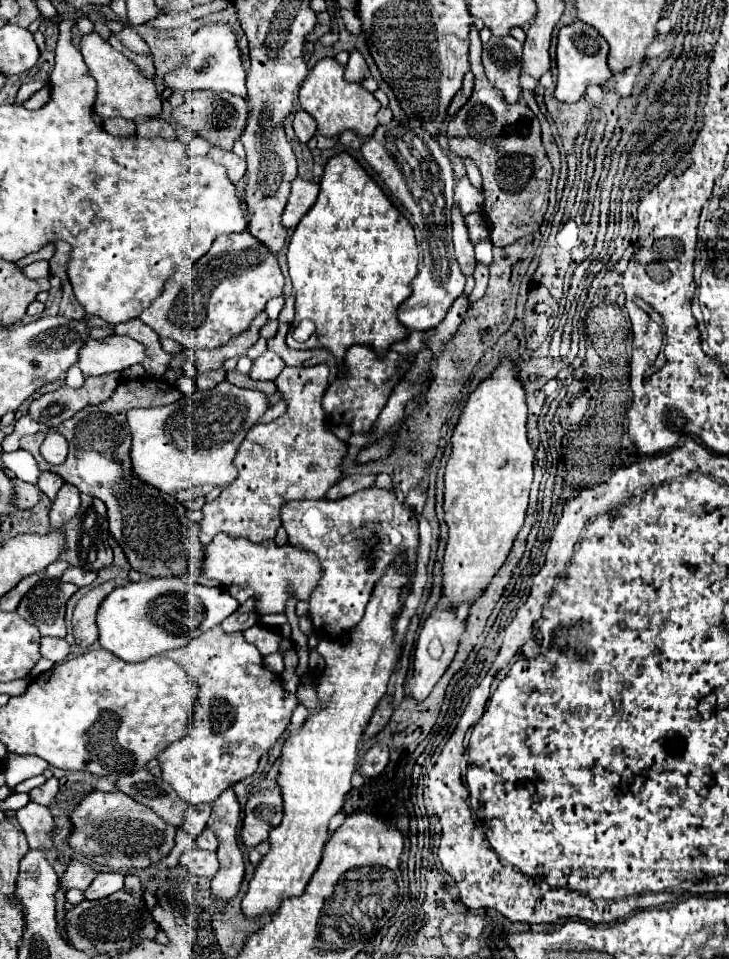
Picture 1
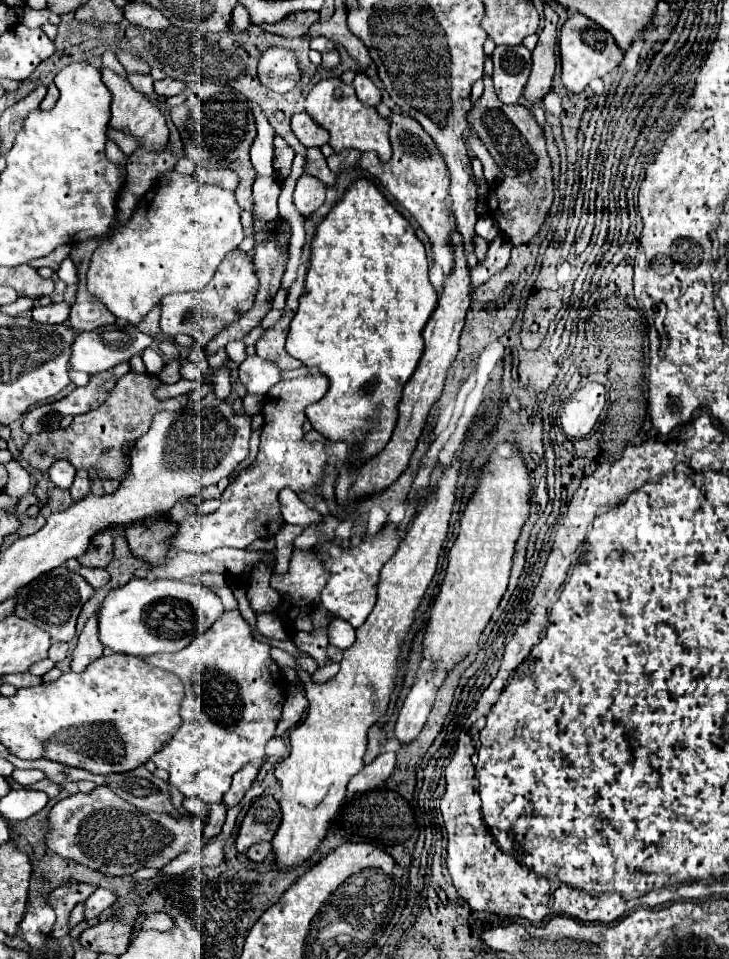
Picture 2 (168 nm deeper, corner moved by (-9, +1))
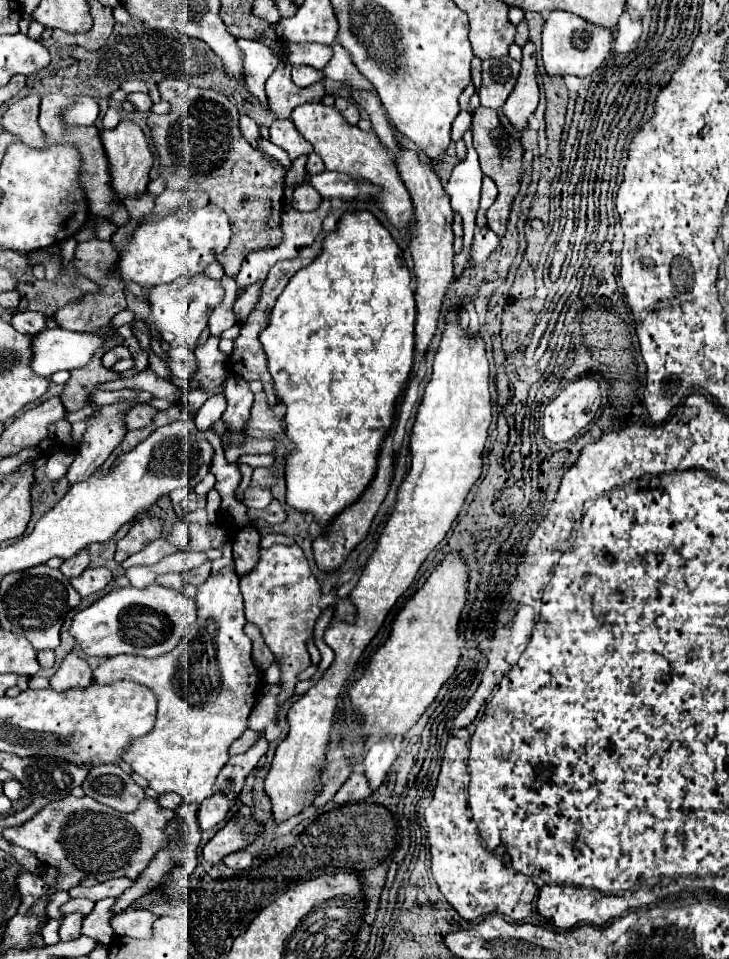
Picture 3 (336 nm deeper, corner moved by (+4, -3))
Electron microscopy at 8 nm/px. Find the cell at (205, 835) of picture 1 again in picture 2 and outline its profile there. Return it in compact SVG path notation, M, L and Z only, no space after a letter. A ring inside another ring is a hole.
M217 804L217 806L211 806L211 810L209 810L209 820L207 820L207 824L205 824L205 838L207 840L213 840L219 832L221 832L221 828L223 828L223 822L225 822L225 806L221 806L221 804Z

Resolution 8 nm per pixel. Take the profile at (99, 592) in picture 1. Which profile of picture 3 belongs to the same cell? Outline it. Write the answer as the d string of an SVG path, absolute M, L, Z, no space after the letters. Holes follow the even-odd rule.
M70 652L58 672L50 678L50 688L56 692L66 692L70 688L88 688L92 684L92 670L90 666Z

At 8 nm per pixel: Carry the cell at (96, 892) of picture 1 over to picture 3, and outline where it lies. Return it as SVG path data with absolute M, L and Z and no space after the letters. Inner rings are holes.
M68 914L68 916L64 916L64 920L62 920L62 924L60 924L60 930L58 930L60 940L64 940L64 942L76 940L76 938L80 936L82 918L84 918L84 916L80 916L80 914Z

